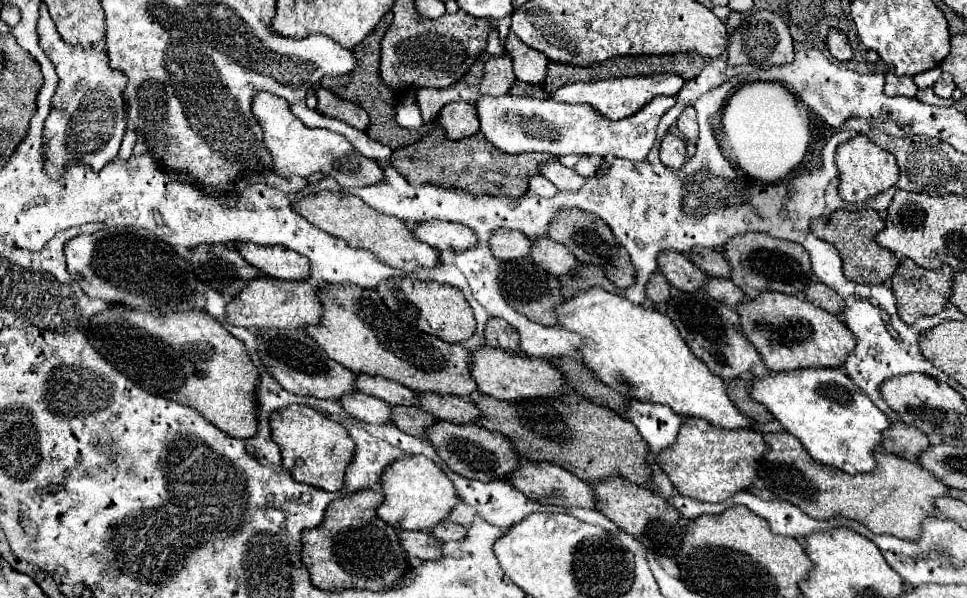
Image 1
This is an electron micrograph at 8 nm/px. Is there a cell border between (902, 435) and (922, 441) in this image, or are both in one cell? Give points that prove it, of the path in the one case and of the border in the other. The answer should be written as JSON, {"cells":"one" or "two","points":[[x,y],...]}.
{"cells":"one","points":[[912,434]]}

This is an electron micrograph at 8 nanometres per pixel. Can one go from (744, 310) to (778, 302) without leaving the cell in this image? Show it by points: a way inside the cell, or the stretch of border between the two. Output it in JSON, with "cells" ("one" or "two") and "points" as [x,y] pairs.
{"cells":"one","points":[[773,309]]}

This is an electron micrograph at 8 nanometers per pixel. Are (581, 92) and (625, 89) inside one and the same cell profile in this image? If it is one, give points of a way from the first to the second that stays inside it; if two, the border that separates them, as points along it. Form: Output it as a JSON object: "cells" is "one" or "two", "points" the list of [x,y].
{"cells":"one","points":[[609,97]]}

